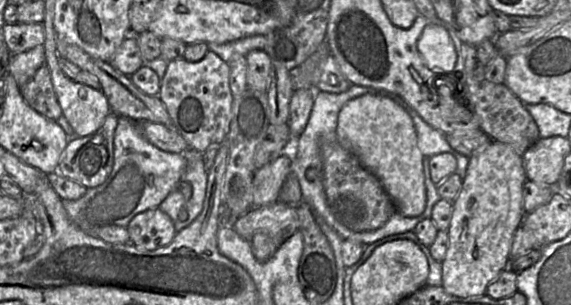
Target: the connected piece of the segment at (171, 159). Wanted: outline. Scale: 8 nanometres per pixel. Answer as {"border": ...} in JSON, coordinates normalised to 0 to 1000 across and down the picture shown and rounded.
{"border":[[[210,384],[200,436],[200,541],[193,574],[177,607],[156,616],[142,649],[109,656],[121,718],[159,774],[170,774],[180,741],[222,744],[236,705],[278,679],[319,590],[326,557],[322,508],[291,498],[264,472],[249,439],[245,407]]]}

